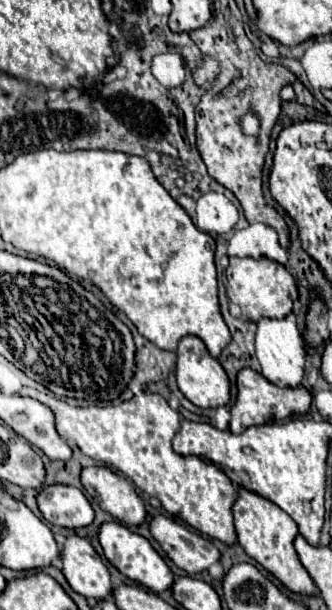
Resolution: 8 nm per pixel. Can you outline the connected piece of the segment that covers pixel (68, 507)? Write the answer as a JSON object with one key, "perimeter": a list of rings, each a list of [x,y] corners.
{"perimeter":[[[50,485],[38,495],[38,507],[46,521],[66,529],[88,527],[94,521],[94,509],[84,493],[70,485]]]}

